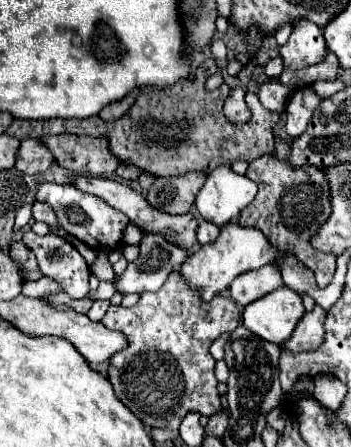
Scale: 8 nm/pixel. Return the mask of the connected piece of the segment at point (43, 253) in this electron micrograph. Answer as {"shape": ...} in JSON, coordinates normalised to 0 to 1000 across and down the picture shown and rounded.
{"shape":[[[74,515],[63,537],[103,568],[114,609],[125,617],[165,631],[171,644],[205,667],[251,662],[251,591],[194,537],[148,523],[108,528],[91,515]]]}

